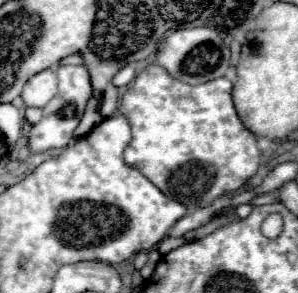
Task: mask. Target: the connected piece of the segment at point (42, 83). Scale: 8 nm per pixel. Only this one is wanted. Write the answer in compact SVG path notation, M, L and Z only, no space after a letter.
M43 70L43 72L35 74L31 80L27 80L21 96L23 96L27 106L43 108L55 96L55 92L57 92L55 72L53 70Z

